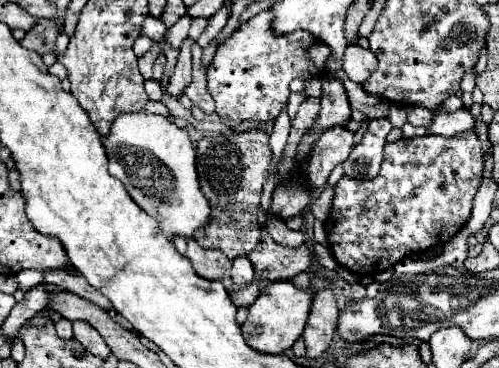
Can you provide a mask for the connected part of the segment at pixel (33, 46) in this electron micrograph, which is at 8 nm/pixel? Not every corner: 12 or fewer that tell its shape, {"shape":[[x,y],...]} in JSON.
{"shape":[[39,19],[19,43],[39,55],[55,51],[57,21]]}

